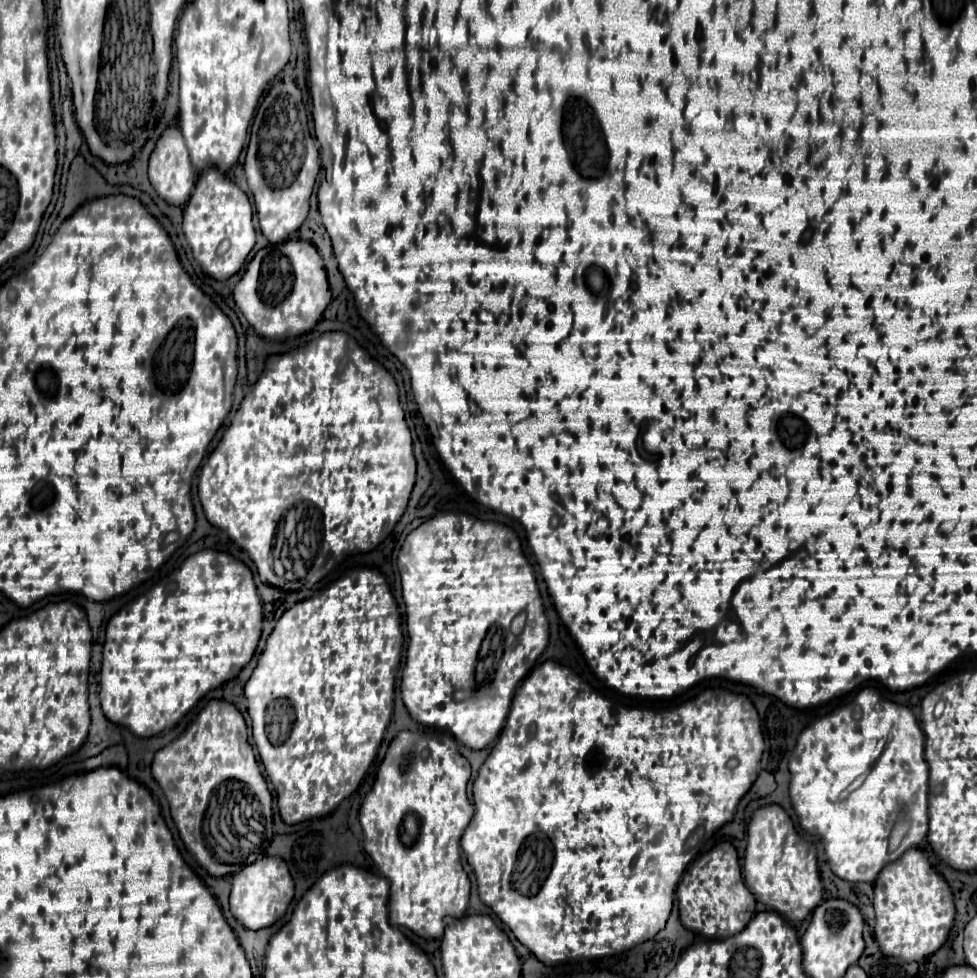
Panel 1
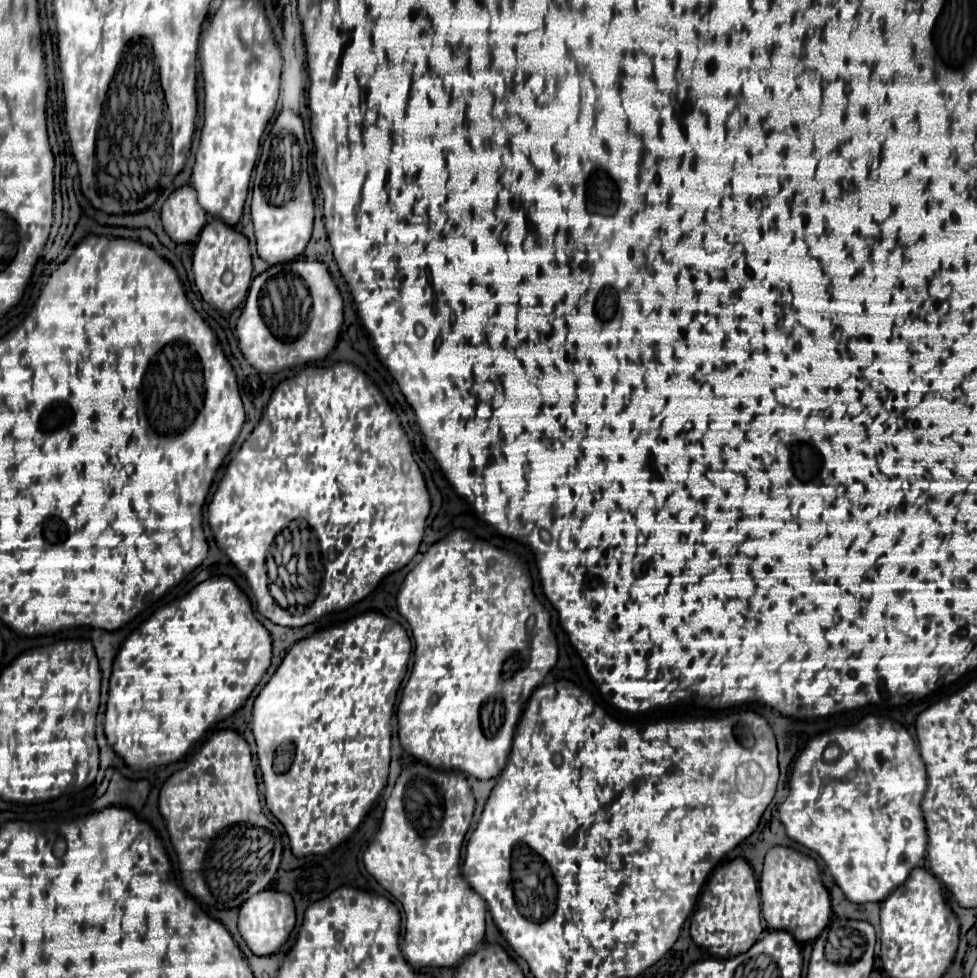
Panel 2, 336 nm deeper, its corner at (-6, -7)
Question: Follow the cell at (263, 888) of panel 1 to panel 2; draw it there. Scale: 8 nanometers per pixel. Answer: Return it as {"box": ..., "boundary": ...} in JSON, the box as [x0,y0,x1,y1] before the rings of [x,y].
{"box":[238,890,296,956],"boundary":[[[262,890],[258,892],[258,896],[250,896],[250,900],[246,900],[240,906],[238,914],[238,930],[246,940],[246,944],[250,946],[250,950],[258,956],[268,956],[278,952],[280,946],[288,940],[294,922],[296,922],[296,912],[292,896],[278,890]]]}

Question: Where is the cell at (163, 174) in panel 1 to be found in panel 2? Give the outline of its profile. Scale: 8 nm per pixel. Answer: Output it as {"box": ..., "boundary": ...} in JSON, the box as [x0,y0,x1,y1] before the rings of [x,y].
{"box":[162,184,208,242],"boundary":[[[190,184],[174,190],[162,206],[162,226],[174,242],[194,242],[208,216]]]}

